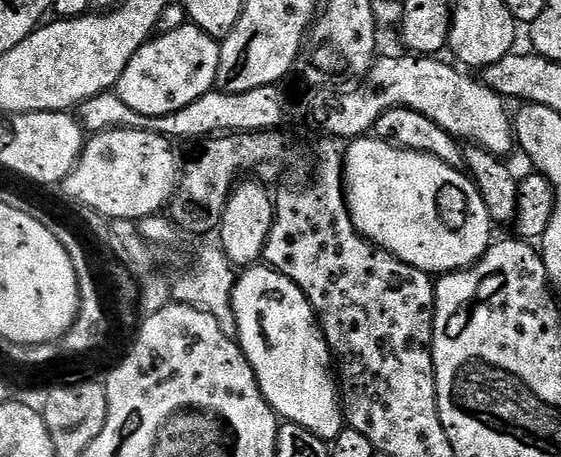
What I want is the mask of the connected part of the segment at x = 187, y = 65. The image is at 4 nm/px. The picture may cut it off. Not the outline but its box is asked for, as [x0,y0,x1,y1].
[114,24,220,118]

